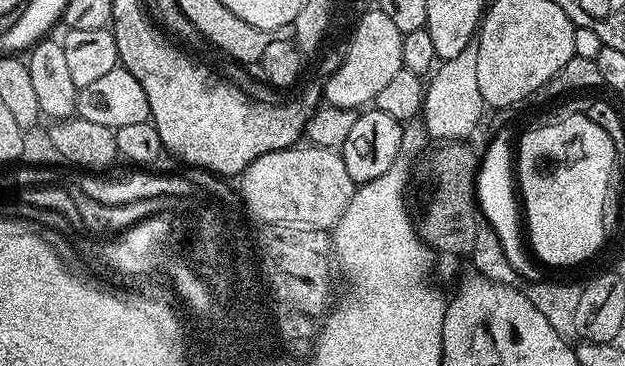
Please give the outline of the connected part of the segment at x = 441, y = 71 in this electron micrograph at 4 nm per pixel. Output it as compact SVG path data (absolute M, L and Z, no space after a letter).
M470 42L455 59L441 62L427 82L425 105L422 122L427 136L446 143L458 143L468 138L478 127L486 104L477 86L477 56L479 49L475 42Z

